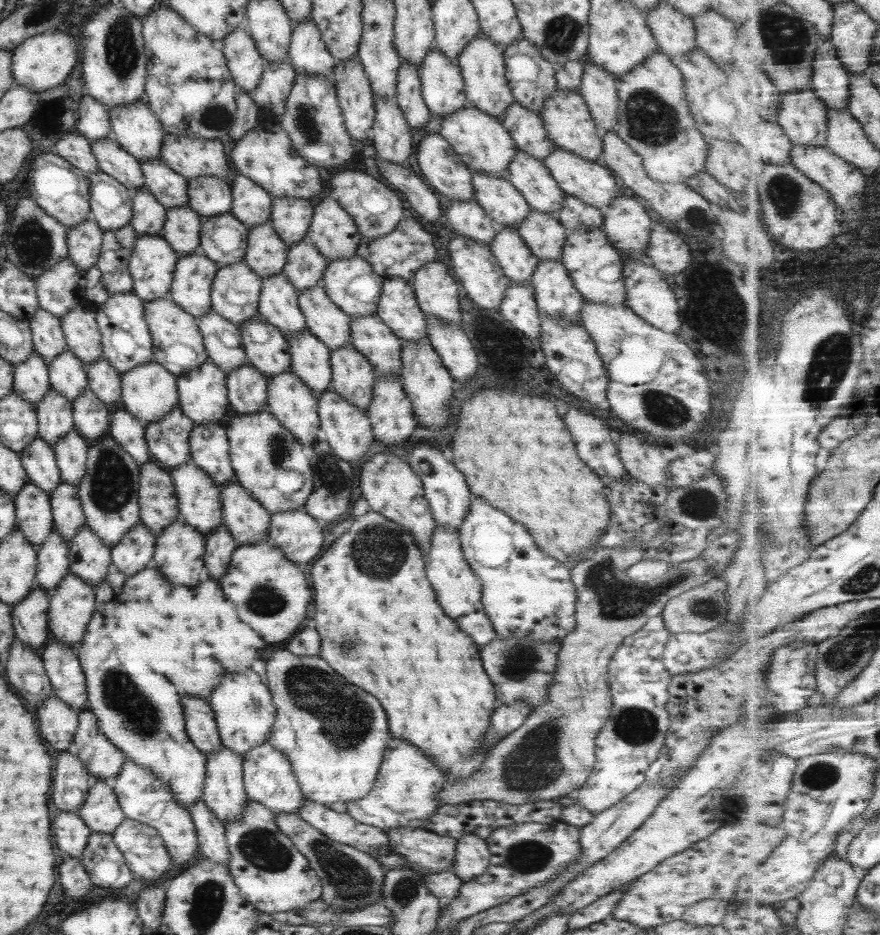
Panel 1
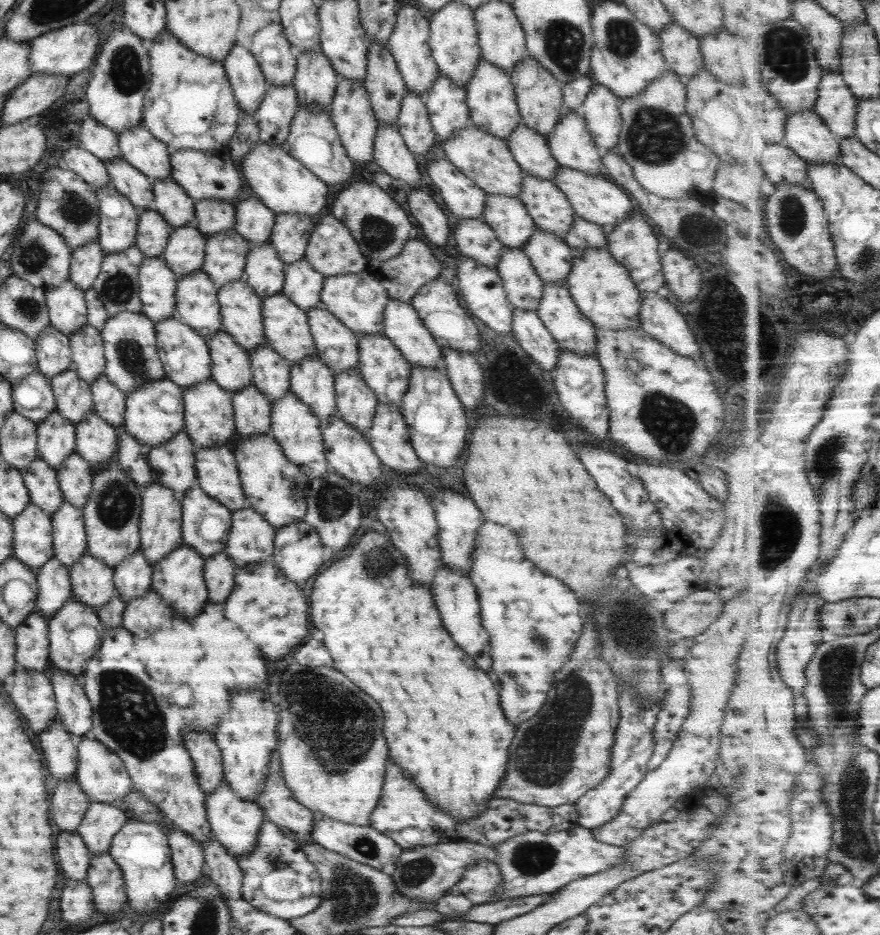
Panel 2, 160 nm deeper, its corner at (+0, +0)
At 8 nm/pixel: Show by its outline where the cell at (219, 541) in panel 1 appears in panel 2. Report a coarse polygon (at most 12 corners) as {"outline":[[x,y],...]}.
{"outline":[[224,550],[204,559],[206,600],[224,604],[237,569]]}

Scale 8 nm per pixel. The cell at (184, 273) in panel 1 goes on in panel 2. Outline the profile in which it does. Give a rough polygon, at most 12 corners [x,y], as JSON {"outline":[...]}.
{"outline":[[202,270],[176,281],[174,316],[205,342],[222,328]]}

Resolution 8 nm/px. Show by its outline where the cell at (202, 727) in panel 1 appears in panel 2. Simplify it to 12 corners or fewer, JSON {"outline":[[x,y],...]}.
{"outline":[[188,730],[184,747],[199,789],[212,793],[223,780],[212,733]]}

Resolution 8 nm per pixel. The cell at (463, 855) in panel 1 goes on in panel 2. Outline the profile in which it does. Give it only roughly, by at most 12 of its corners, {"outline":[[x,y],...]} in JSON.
{"outline":[[476,860],[454,884],[474,905],[497,901],[498,866]]}

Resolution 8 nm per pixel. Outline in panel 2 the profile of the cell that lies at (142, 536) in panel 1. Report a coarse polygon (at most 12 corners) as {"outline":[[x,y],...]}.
{"outline":[[140,550],[112,569],[124,602],[150,589],[152,567]]}

